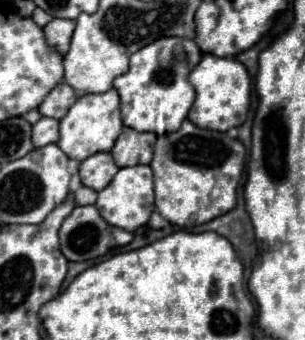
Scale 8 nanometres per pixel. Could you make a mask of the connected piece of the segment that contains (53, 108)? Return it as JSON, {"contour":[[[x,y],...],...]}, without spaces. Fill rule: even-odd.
{"contour":[[[58,84],[58,86],[44,98],[44,102],[40,104],[38,112],[40,112],[42,116],[60,120],[76,100],[78,100],[78,96],[76,96],[76,92],[74,92],[68,84]]]}

